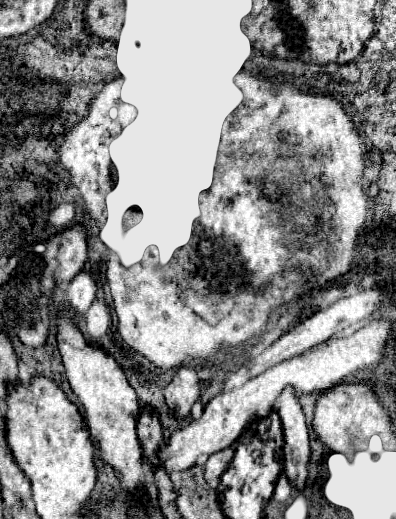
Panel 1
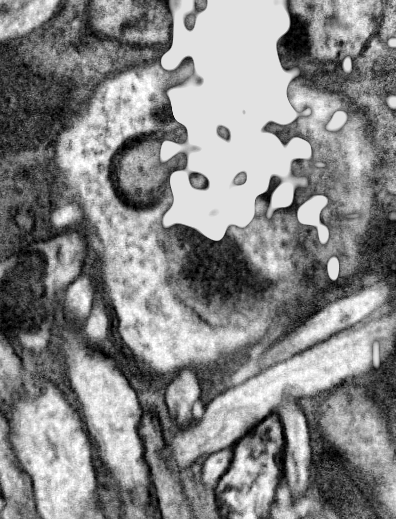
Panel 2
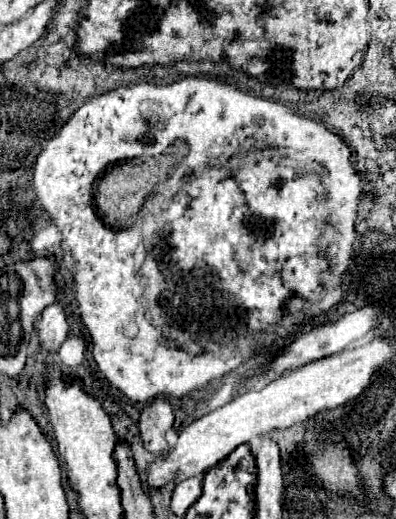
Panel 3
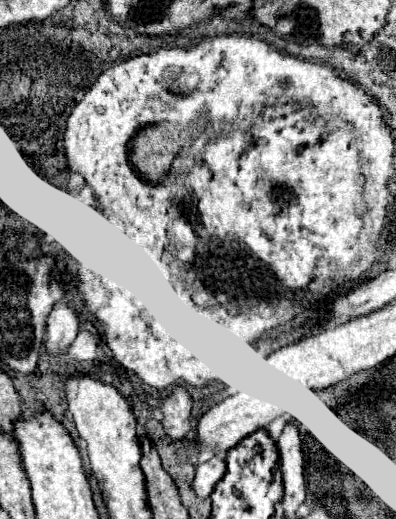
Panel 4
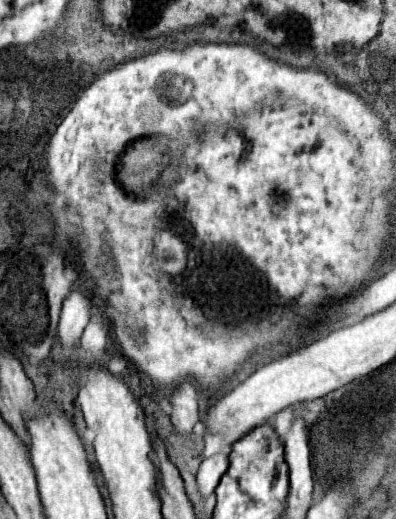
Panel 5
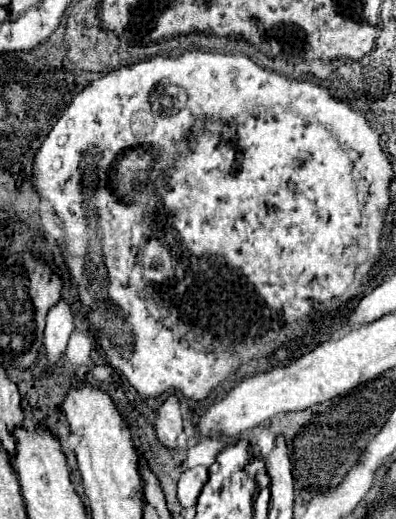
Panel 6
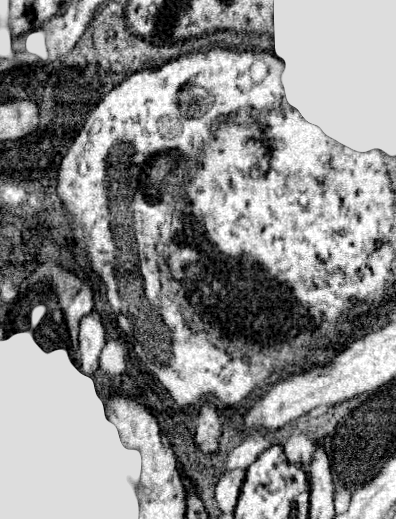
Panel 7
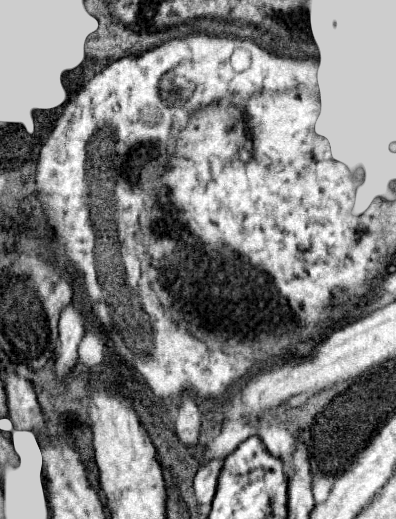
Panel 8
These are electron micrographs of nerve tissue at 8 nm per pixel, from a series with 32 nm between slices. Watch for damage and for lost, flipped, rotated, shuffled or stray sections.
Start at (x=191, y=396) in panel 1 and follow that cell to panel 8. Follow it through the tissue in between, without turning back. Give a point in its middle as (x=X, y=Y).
(x=188, y=425)

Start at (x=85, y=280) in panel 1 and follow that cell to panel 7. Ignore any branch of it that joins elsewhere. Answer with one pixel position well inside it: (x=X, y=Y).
(x=92, y=329)

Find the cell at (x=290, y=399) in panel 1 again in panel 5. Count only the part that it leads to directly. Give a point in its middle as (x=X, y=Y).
(x=298, y=454)

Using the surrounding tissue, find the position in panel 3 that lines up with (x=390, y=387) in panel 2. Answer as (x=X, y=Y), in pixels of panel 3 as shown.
(x=363, y=419)

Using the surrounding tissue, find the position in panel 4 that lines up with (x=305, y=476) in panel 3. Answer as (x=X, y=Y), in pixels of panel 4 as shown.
(x=325, y=456)

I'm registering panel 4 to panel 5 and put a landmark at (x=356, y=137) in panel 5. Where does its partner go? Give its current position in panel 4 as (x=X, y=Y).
(x=363, y=128)

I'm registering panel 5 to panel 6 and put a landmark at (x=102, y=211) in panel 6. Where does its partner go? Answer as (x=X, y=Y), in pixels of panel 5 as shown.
(x=112, y=204)

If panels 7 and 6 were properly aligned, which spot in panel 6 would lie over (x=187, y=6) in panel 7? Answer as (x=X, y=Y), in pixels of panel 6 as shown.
(x=165, y=4)

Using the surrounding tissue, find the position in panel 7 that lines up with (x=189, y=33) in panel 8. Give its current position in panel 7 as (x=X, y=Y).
(x=208, y=44)

